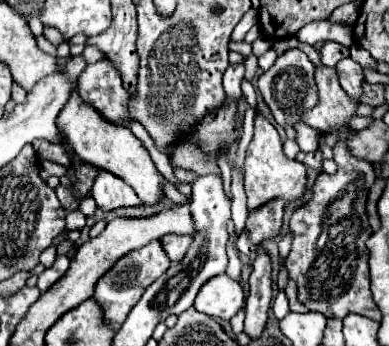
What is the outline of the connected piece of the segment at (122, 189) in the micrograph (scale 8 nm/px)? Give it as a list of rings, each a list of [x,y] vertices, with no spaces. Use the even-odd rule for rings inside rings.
[[[98,170],[98,178],[94,180],[90,194],[102,210],[108,212],[120,206],[140,204],[140,198],[134,194],[134,190],[130,190],[130,186],[126,186],[126,182],[120,182],[120,180],[122,178],[118,178],[116,174]]]

